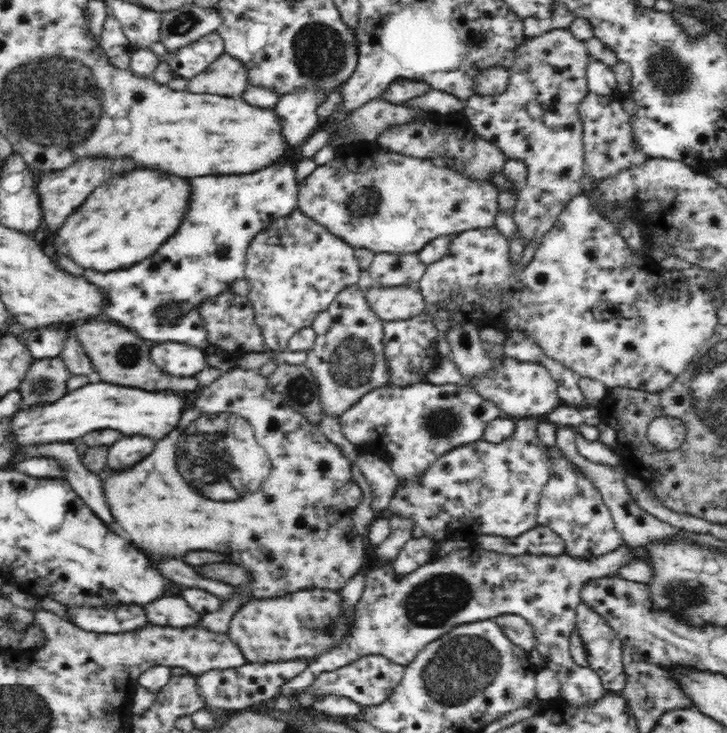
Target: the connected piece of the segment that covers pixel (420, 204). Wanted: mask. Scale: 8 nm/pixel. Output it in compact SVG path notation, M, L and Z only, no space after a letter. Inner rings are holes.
M372 141L355 142L354 144L346 144L337 149L337 156L332 158L330 162L317 166L316 169L304 178L302 184L299 185L299 196L297 197L298 209L300 209L308 218L314 222L321 224L325 229L350 246L358 248L367 248L375 253L418 253L419 250L426 246L433 238L442 235L458 234L465 230L486 228L494 225L495 214L498 207L499 190L488 181L478 181L468 177L462 171L452 169L452 166L440 165L430 159L424 157L415 157L412 155L399 154L394 151L386 151L381 145Z

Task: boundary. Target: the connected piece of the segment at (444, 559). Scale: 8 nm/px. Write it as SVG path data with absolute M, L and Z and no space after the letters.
M622 543L616 550L610 550L606 552L606 554L602 554L596 558L592 559L584 559L584 558L576 558L574 555L570 555L567 553L552 555L552 554L501 554L499 551L496 550L485 550L480 546L469 546L468 547L468 572L466 572L466 558L462 558L462 560L458 560L458 564L454 562L454 560L450 560L447 555L442 556L434 556L430 559L426 564L422 564L422 566L418 566L416 570L411 570L410 572L404 574L396 573L396 569L394 567L393 562L383 562L379 564L370 564L368 567L367 575L366 575L366 586L364 588L364 592L360 597L360 600L357 602L356 606L354 606L355 610L355 626L351 633L348 634L348 637L340 642L339 646L336 646L334 650L328 650L327 653L322 654L319 658L316 658L316 662L309 664L308 668L306 668L303 672L300 672L298 676L294 676L294 678L290 678L290 680L286 680L284 684L281 686L280 690L277 692L276 696L288 696L291 697L297 691L299 691L302 687L308 686L321 672L324 671L331 671L355 660L358 660L358 657L363 657L369 654L381 654L389 658L390 660L406 666L409 662L414 660L414 657L422 650L429 642L436 640L437 638L442 637L444 634L447 634L452 628L460 624L465 624L468 622L476 622L476 620L485 620L485 619L495 619L496 617L502 616L503 614L519 614L520 616L527 618L528 623L532 624L534 628L538 646L535 649L539 652L539 654L544 658L545 666L550 667L558 677L560 681L560 692L559 696L564 699L568 706L573 706L574 708L580 708L580 706L592 706L594 702L598 702L601 700L603 696L606 696L608 691L605 690L603 682L601 681L600 675L597 672L591 670L591 668L580 666L573 661L569 644L570 639L569 637L572 636L572 630L577 626L577 614L576 614L576 605L581 601L580 593L582 592L583 586L592 579L600 579L602 577L620 577L620 570L623 569L624 566L627 566L629 563L633 561L637 561L641 558L641 548L631 547L630 545L626 545L626 543Z

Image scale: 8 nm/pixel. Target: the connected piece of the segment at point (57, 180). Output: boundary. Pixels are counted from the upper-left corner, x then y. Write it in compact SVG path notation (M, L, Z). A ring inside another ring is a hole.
M82 158L74 162L67 169L52 171L50 174L41 174L38 178L40 199L43 202L43 220L50 232L54 232L58 226L64 222L68 216L81 202L94 190L100 186L104 180L112 178L110 176L110 158Z

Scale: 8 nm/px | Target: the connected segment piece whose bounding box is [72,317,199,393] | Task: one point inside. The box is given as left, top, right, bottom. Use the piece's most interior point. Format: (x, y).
(120, 355)

